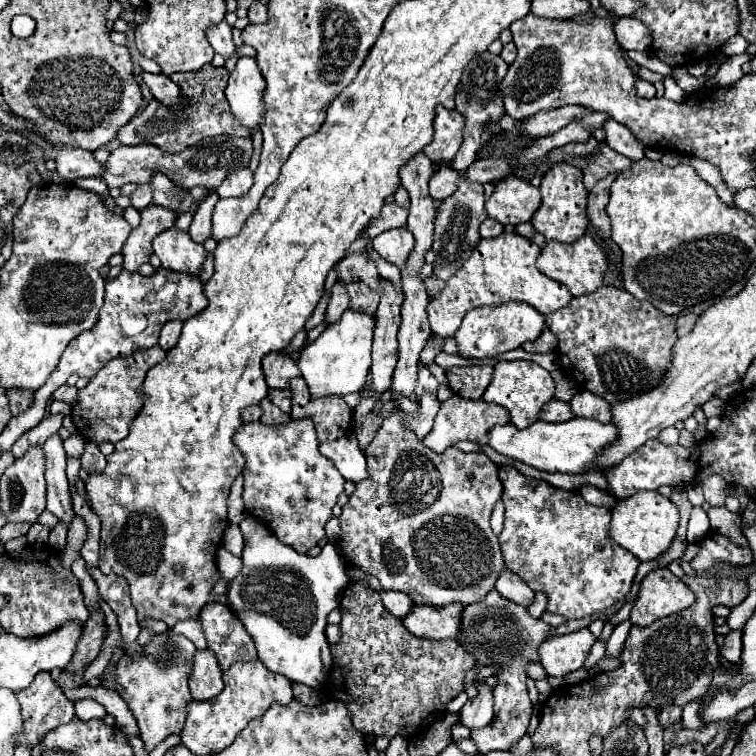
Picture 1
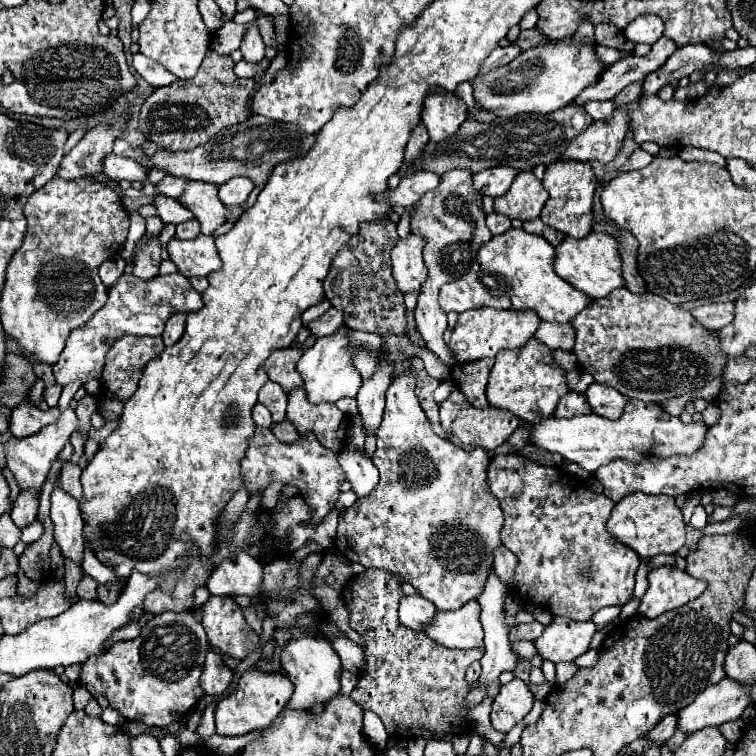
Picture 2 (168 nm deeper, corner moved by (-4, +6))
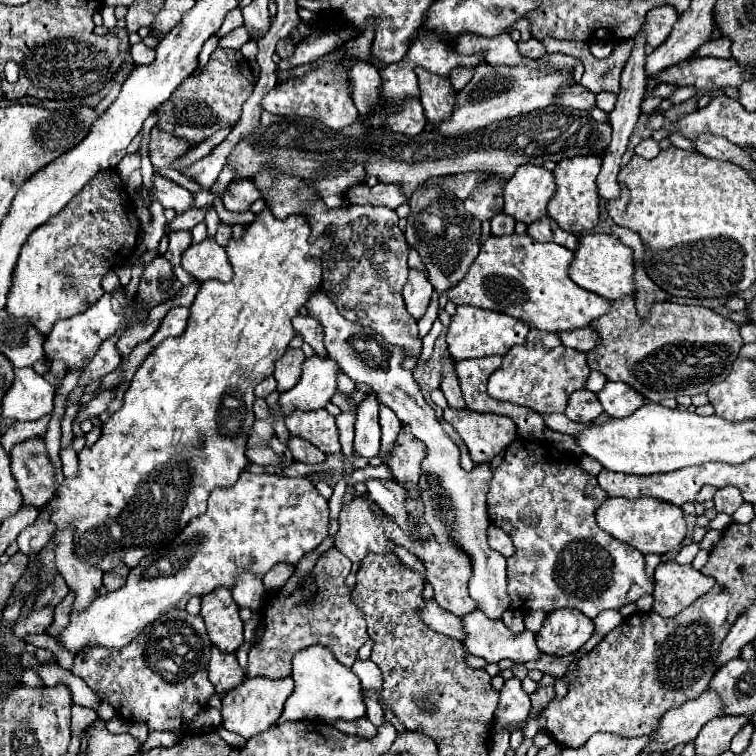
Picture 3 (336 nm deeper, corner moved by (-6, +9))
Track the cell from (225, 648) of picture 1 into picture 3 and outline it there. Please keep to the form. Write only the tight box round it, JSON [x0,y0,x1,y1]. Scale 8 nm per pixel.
[200,588,244,652]

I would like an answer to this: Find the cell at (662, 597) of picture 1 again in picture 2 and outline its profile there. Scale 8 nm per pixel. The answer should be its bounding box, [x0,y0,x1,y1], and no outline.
[638,567,706,619]

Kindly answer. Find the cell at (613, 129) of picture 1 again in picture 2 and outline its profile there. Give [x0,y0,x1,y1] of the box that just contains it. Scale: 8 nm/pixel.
[584,101,614,119]

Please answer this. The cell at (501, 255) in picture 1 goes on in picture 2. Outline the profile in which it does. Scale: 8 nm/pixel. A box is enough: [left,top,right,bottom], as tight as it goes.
[440,229,590,323]

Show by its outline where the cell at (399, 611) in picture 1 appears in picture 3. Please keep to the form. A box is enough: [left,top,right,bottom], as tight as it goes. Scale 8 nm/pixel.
[418,600,464,640]

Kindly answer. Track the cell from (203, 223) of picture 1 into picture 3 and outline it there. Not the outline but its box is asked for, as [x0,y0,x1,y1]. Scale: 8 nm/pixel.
[164,230,192,266]

